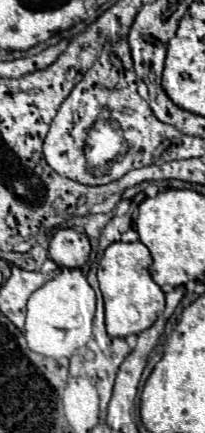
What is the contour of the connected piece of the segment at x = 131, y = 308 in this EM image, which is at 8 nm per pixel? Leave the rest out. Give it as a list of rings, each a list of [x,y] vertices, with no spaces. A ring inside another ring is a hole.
[[[142,241],[112,243],[98,265],[98,281],[105,309],[105,325],[110,337],[128,337],[150,327],[164,313],[164,293],[154,283],[148,267],[152,255]]]

